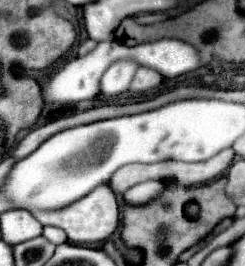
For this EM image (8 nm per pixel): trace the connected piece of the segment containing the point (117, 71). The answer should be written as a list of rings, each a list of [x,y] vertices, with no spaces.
[[[122,60],[122,62],[116,62],[112,64],[102,80],[100,80],[100,92],[104,96],[116,96],[116,94],[122,94],[128,90],[130,86],[130,78],[132,78],[132,70],[134,70],[134,62],[128,62],[128,60]]]

